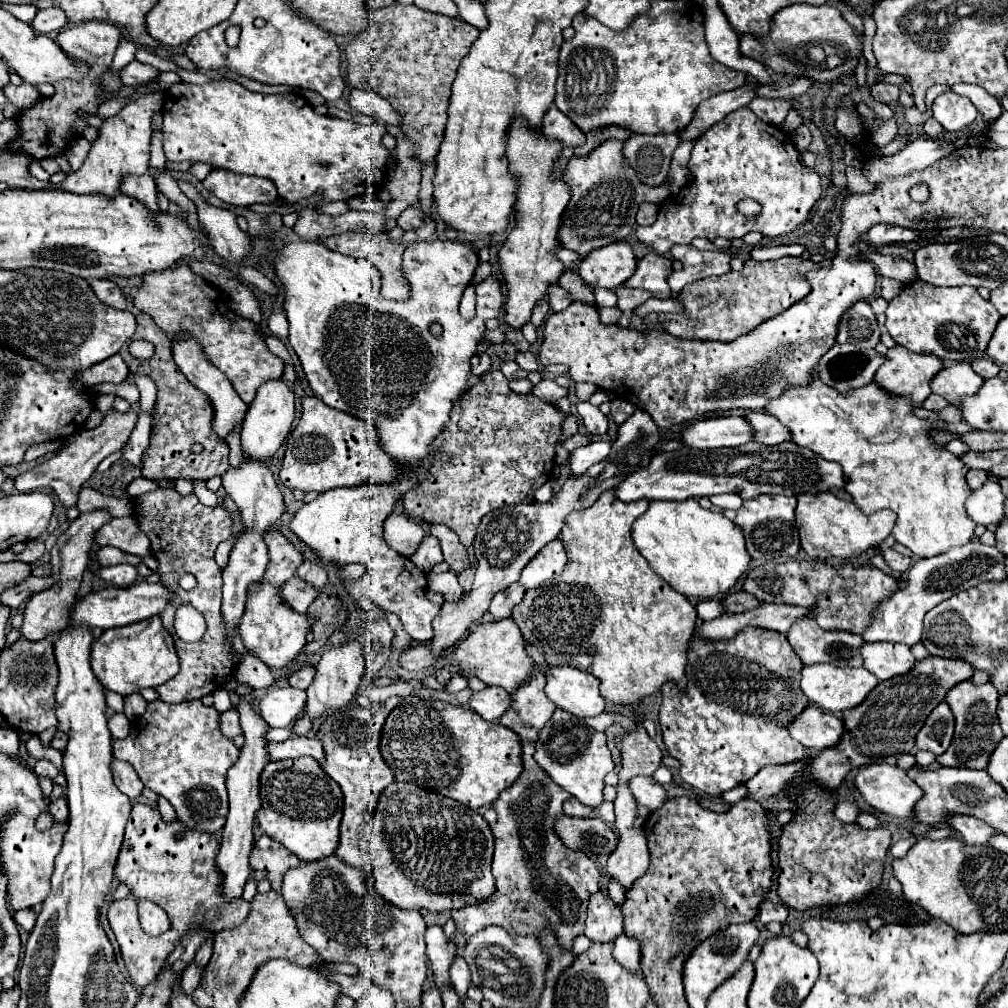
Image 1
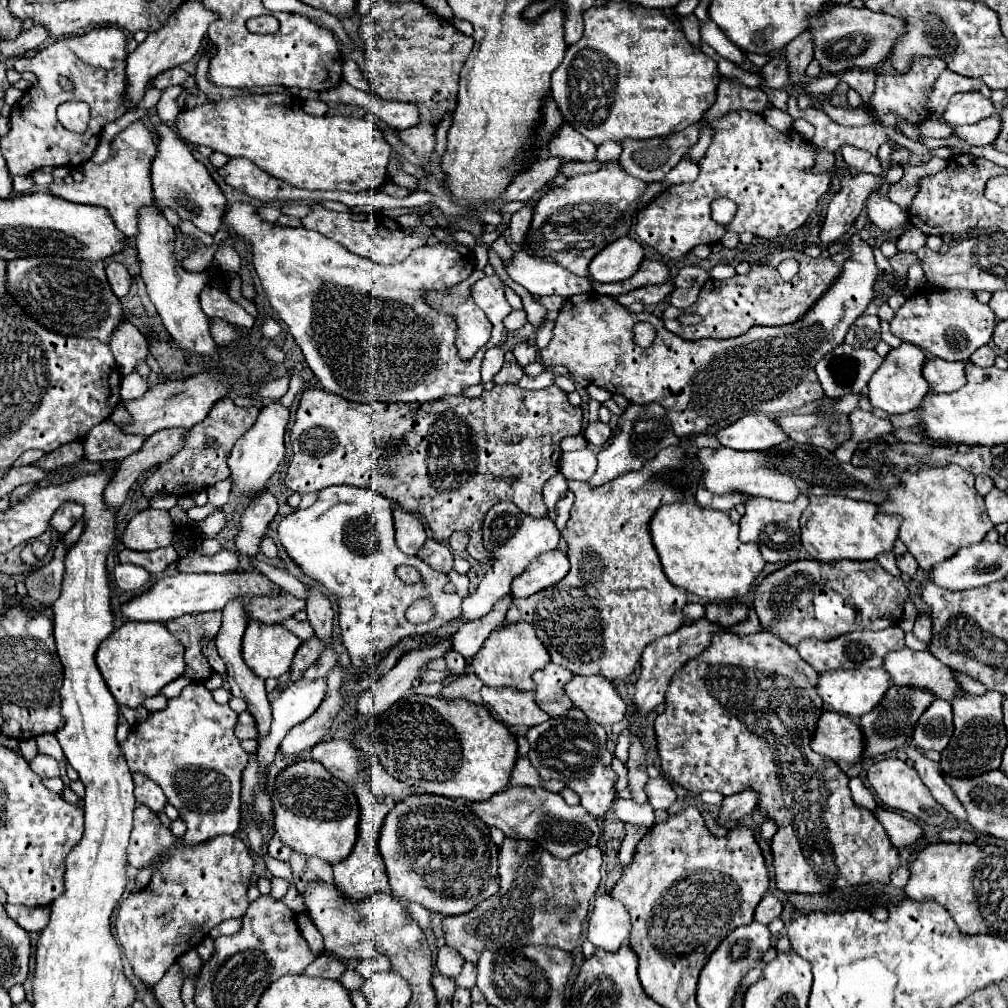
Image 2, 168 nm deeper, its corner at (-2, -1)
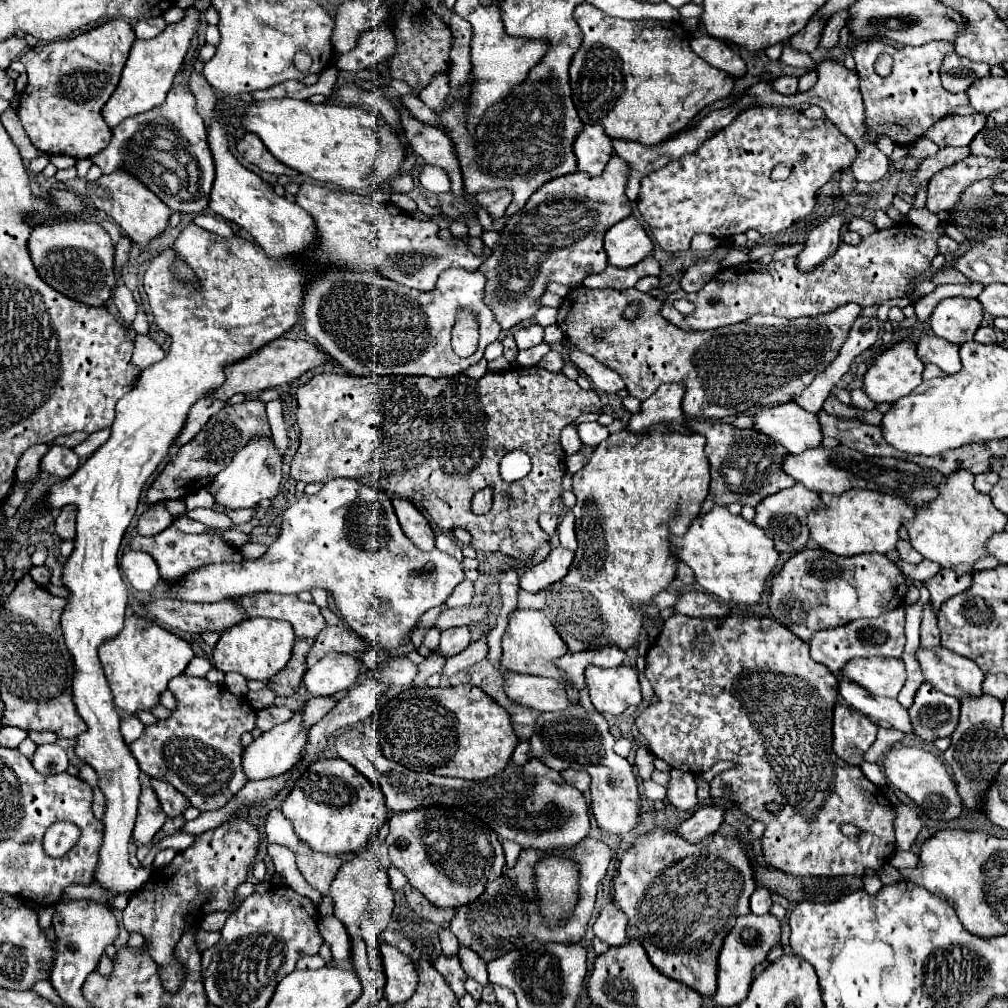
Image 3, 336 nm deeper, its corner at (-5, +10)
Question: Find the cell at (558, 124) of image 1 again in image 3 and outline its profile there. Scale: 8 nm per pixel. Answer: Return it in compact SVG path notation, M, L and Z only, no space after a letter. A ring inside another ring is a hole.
M584 125L578 141L574 143L574 153L578 157L580 171L602 175L606 163L614 157L614 147L600 125Z

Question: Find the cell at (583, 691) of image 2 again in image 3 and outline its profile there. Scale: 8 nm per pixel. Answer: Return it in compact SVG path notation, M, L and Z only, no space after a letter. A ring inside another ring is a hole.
M628 665L586 669L586 685L594 707L606 715L620 715L628 707L640 705L642 693L638 675L638 669Z

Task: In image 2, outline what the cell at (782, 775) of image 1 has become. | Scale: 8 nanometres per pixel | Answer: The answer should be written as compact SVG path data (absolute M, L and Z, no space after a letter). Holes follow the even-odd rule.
M747 788L747 790L739 792L739 794L733 794L733 796L725 798L719 816L739 820L739 818L747 816L749 812L753 812L757 808L757 802L759 802L759 794L755 790L751 790L751 788Z

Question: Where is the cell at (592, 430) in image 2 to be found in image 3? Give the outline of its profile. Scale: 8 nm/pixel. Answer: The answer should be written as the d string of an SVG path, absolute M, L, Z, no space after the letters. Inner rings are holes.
M596 421L594 423L580 423L576 427L576 431L578 431L578 437L584 447L598 447L610 435L608 429L598 425Z

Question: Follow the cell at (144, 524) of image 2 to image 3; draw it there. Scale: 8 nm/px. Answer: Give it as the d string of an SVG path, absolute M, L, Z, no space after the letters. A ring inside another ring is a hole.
M154 505L138 519L138 533L140 535L158 535L172 523L172 515L164 509L164 505Z

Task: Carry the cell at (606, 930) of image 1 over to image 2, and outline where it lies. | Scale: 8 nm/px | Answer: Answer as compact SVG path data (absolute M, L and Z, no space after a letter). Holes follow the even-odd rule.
M609 894L597 896L593 904L593 914L589 920L587 938L595 948L617 950L629 938L631 922L623 904L613 900Z

